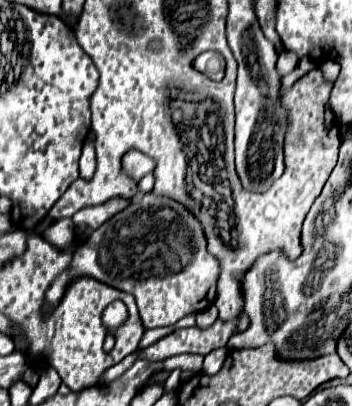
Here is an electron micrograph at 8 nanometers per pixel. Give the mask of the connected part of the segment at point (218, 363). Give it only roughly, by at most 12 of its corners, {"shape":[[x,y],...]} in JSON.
{"shape":[[225,348],[207,354],[203,374],[217,374],[223,368]]}

